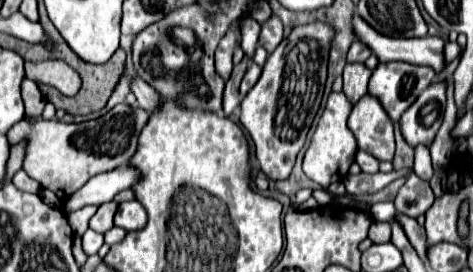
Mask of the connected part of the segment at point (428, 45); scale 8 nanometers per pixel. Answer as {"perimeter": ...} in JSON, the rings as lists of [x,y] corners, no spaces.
{"perimeter":[[[354,16],[352,26],[358,40],[368,44],[372,54],[376,54],[380,62],[400,60],[408,64],[430,66],[436,74],[440,74],[446,68],[444,40],[438,36],[424,36],[424,38],[382,36],[374,28],[370,28],[360,16]]]}

